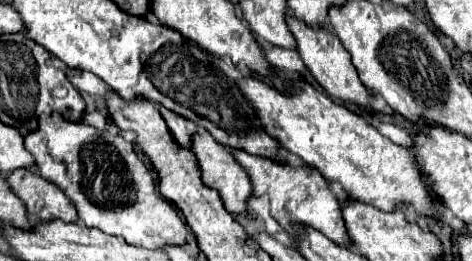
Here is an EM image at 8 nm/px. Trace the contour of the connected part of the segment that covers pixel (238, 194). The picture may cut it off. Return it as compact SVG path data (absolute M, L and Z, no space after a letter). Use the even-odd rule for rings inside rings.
M197 134L193 138L193 142L191 142L191 152L197 158L197 164L201 168L201 178L205 182L205 186L209 186L209 188L213 188L213 190L219 192L219 196L221 196L227 212L245 216L247 214L247 200L249 200L253 188L251 188L249 174L233 158L233 154L227 148L223 148L219 142L215 142L215 138L211 138L211 134L203 134L203 136Z

